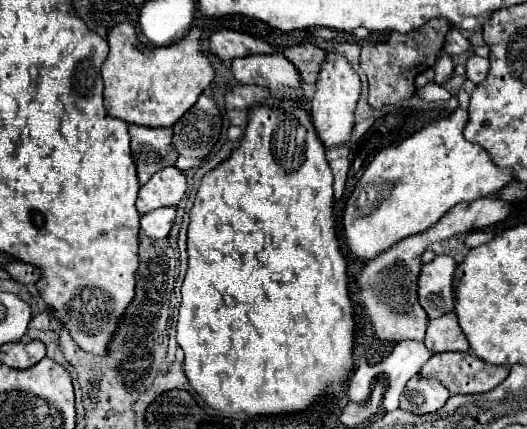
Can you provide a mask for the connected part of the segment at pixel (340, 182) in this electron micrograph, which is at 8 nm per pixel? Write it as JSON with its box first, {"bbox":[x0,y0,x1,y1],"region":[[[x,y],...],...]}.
{"bbox":[331,158,351,200],"region":[[[337,158],[331,162],[331,170],[333,170],[333,176],[335,176],[335,198],[339,200],[345,191],[345,185],[347,180],[347,174],[350,169],[351,162],[348,158]]]}

